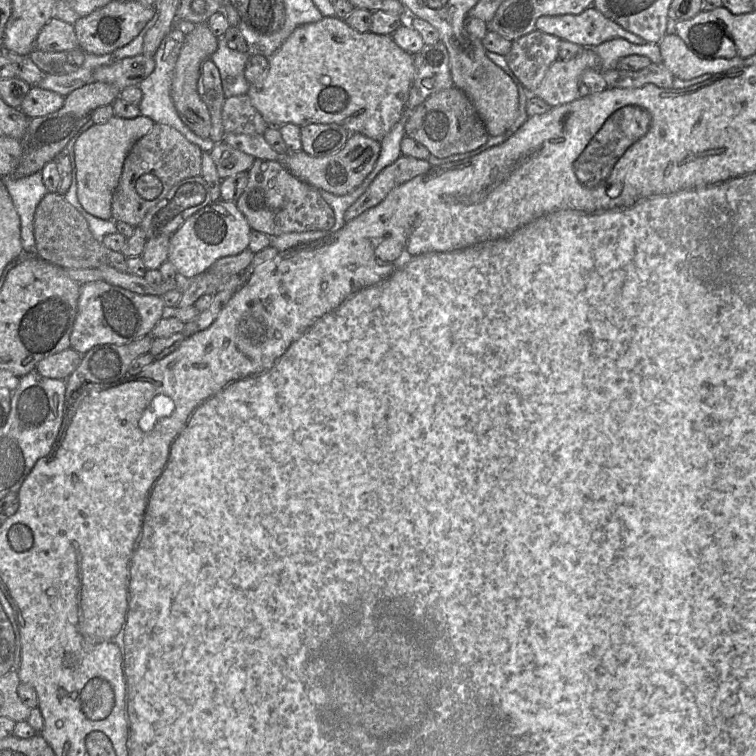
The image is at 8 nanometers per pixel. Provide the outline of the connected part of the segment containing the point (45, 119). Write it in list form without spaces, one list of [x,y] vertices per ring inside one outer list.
[[[92,82],[75,89],[65,97],[63,106],[56,112],[31,118],[27,130],[20,140],[21,157],[16,169],[10,174],[15,179],[41,172],[48,162],[63,153],[64,148],[79,129],[91,119],[94,111],[101,106],[111,105],[121,91],[104,82]]]

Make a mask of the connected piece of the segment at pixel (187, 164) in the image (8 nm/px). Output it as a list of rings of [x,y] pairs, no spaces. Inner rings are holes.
[[[155,123],[151,131],[133,145],[124,160],[122,174],[112,197],[112,220],[139,226],[147,212],[164,199],[175,184],[201,175],[202,156],[201,148],[187,140],[178,130],[167,124]]]

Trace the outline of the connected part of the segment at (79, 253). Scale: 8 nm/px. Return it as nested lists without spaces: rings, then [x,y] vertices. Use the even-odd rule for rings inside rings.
[[[47,193],[34,213],[33,230],[39,258],[63,269],[99,268],[107,263],[107,251],[93,236],[83,216],[58,193]]]

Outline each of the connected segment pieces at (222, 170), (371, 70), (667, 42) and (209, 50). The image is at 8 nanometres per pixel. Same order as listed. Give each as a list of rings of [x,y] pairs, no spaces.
[[[215,143],[210,151],[219,177],[223,180],[241,172],[248,172],[256,158],[225,143]]]
[[[323,17],[320,21],[297,27],[282,45],[268,58],[269,67],[264,79],[249,85],[247,95],[252,105],[262,115],[269,126],[280,127],[292,123],[300,127],[308,124],[330,124],[336,123],[344,126],[351,133],[360,133],[371,139],[381,141],[402,117],[409,92],[414,80],[414,57],[401,49],[390,35],[378,35],[373,32],[360,33],[351,28],[343,19],[334,17]]]
[[[666,33],[658,43],[662,63],[681,80],[691,80],[706,74],[723,74],[734,68],[742,67],[744,59],[716,58],[704,59],[696,56],[685,42],[675,33]]]
[[[207,22],[196,24],[192,32],[184,37],[171,84],[171,98],[183,123],[201,138],[210,138],[212,129],[211,116],[207,105],[198,91],[201,65],[217,50],[218,38],[213,34]]]

